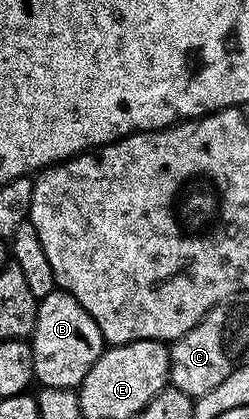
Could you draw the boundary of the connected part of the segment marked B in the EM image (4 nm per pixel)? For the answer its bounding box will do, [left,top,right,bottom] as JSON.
[30,290,105,389]

